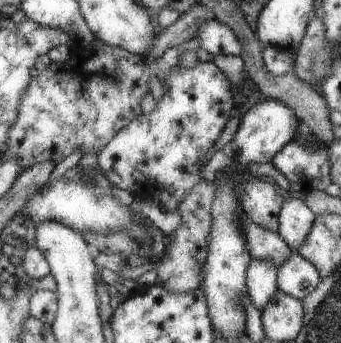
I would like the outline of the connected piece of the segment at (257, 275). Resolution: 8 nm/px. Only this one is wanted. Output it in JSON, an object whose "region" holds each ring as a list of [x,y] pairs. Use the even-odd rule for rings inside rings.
{"region":[[[252,259],[246,271],[248,298],[257,309],[269,303],[270,295],[277,291],[276,267],[271,260]]]}

